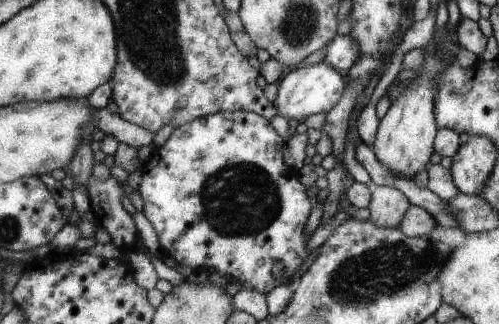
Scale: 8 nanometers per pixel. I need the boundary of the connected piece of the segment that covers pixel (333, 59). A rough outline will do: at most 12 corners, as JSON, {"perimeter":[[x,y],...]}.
{"perimeter":[[347,35],[325,47],[324,62],[349,72],[361,60],[361,44]]}

